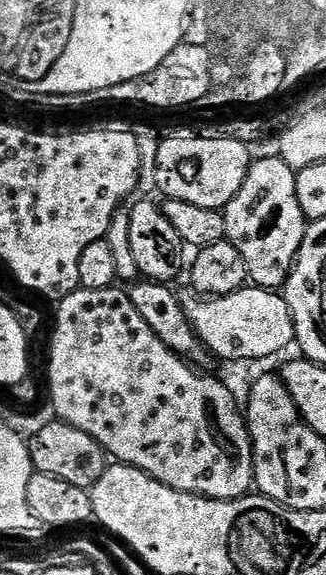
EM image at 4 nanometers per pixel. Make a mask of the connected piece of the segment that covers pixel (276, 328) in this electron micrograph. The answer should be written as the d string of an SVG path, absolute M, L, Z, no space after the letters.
M244 287L224 297L200 299L198 296L191 295L191 298L183 301L183 309L195 329L195 334L202 341L203 348L212 358L220 357L223 361L259 361L262 357L271 357L274 353L279 353L282 349L296 344L293 315L289 311L287 300L279 291Z

